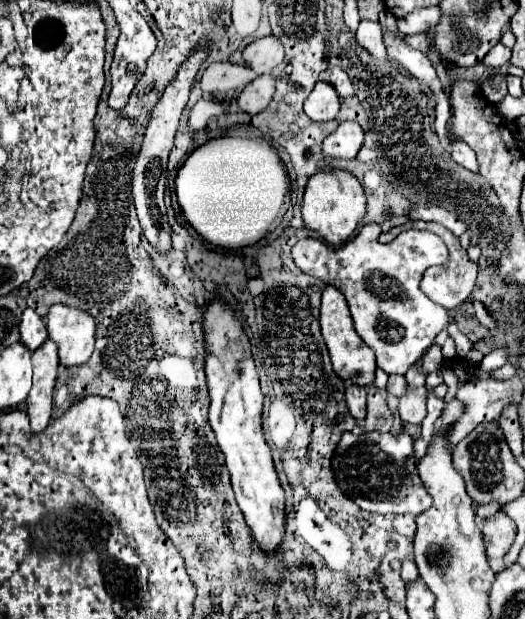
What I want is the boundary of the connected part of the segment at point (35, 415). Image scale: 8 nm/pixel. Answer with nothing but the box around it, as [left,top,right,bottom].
[27,339,57,433]

